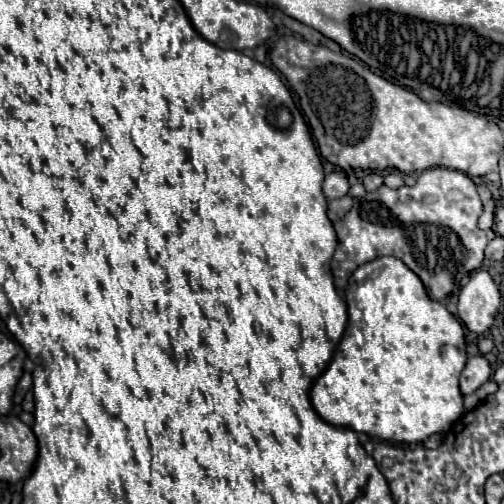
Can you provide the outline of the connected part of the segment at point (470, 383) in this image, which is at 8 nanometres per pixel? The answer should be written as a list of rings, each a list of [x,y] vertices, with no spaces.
[[[481,354],[471,356],[467,360],[467,366],[465,366],[463,374],[461,374],[461,392],[463,392],[463,396],[475,392],[489,378],[491,378],[491,366],[489,366],[487,358],[481,356]]]

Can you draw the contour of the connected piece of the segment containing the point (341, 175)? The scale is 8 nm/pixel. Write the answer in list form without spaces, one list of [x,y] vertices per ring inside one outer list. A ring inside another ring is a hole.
[[[331,172],[329,176],[325,176],[323,182],[323,194],[327,196],[327,200],[335,200],[345,196],[349,190],[349,180],[345,176],[345,172]]]

